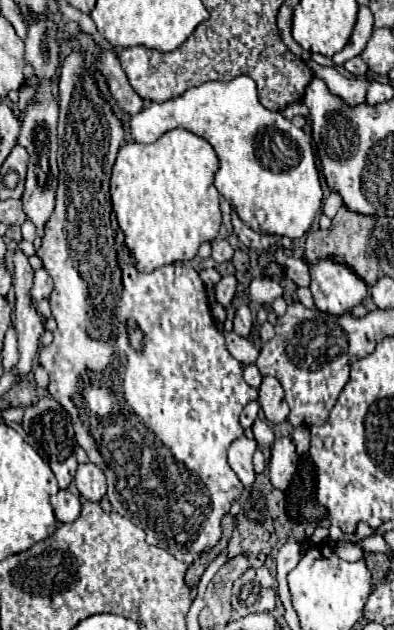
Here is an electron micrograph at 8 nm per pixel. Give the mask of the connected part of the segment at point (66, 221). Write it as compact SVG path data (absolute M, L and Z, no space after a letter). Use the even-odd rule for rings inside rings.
M82 52L70 54L64 62L62 78L60 78L60 118L58 118L58 134L60 134L60 146L58 146L60 162L58 162L58 166L60 166L60 176L58 176L58 190L56 190L56 208L54 208L52 218L46 224L42 248L38 250L38 258L44 262L46 272L54 280L54 292L50 296L50 306L52 306L52 316L54 316L58 328L54 332L54 342L48 348L42 348L38 360L46 368L46 372L50 374L50 384L48 384L50 396L56 402L60 402L64 406L64 410L72 416L76 442L86 450L88 460L94 462L96 466L100 466L100 470L104 472L104 476L108 480L108 500L112 504L112 510L118 512L120 516L132 520L138 528L142 528L146 532L148 544L160 546L164 550L168 550L174 558L178 558L186 564L192 564L200 554L204 554L204 552L208 552L216 546L216 542L220 540L220 532L222 532L220 520L224 518L224 514L230 512L232 502L238 500L242 490L244 490L244 486L240 486L240 480L236 478L236 472L228 466L226 452L228 452L228 446L236 438L242 436L242 426L238 422L238 416L250 400L258 398L258 390L254 390L252 386L248 386L244 382L242 372L244 372L246 366L242 362L238 362L228 352L224 336L216 328L214 318L210 314L204 282L200 280L200 276L194 268L190 268L182 262L166 264L166 266L156 270L154 278L142 278L142 284L137 284L138 270L129 250L129 262L120 264L118 244L116 244L116 234L120 234L120 232L118 232L116 220L112 218L112 200L110 200L108 186L110 186L110 172L112 172L116 154L118 154L122 138L124 138L124 128L122 128L120 120L114 116L110 104L106 100L102 100L102 96L98 94L94 80L88 74L84 74L82 64L84 64ZM96 426L100 428L100 434L102 434L100 444L94 438Z

